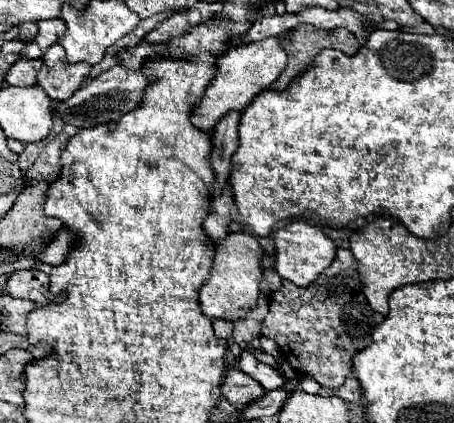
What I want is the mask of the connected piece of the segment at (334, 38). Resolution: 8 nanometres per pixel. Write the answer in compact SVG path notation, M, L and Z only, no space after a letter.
M305 24L289 30L289 34L285 32L281 46L287 52L289 60L287 60L287 66L281 72L281 76L271 86L277 92L285 90L295 76L303 74L307 70L307 66L311 66L315 54L319 54L321 50L335 48L335 50L345 52L347 56L353 56L359 50L357 38L353 34L349 34L347 30L327 32L327 30L317 30L317 28L305 26Z

